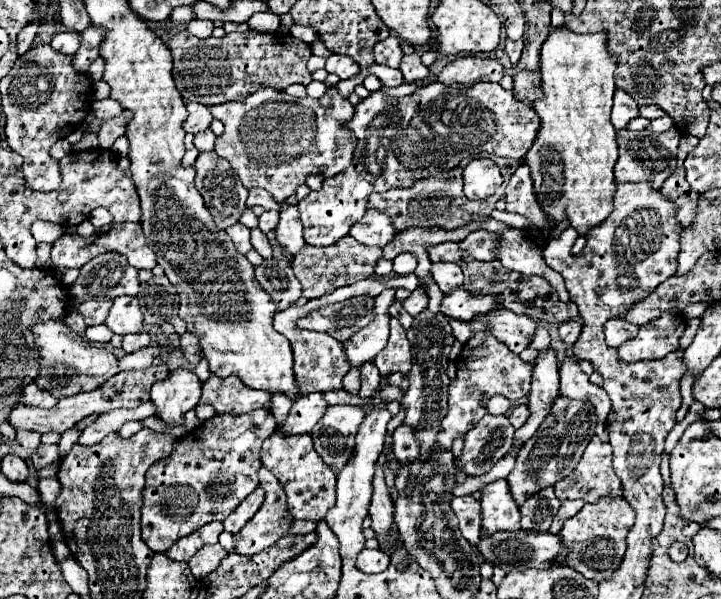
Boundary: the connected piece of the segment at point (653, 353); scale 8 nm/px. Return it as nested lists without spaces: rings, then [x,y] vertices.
[[[682,313],[660,315],[660,319],[654,319],[646,325],[642,325],[634,339],[630,339],[628,343],[622,343],[618,347],[618,357],[626,363],[636,363],[636,361],[642,361],[642,359],[662,359],[668,353],[680,349],[680,337],[684,333],[684,327],[686,327],[686,319],[684,319]]]

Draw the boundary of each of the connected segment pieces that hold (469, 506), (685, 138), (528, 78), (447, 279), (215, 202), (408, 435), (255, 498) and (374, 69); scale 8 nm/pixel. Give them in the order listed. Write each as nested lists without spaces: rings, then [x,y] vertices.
[[[464,495],[464,497],[454,497],[450,505],[452,505],[454,513],[458,515],[462,535],[472,543],[472,547],[476,551],[476,543],[480,539],[480,523],[482,523],[480,501],[476,501],[472,495]]]
[[[682,135],[678,145],[678,154],[677,154],[677,167],[678,167],[678,159],[686,159],[686,156],[692,149],[694,149],[694,145],[698,143],[698,139],[696,137],[692,137],[692,135]]]
[[[540,71],[518,73],[514,77],[514,91],[516,91],[516,99],[538,99],[542,95],[540,93]]]
[[[436,263],[432,267],[432,275],[442,293],[450,293],[452,289],[458,289],[464,281],[462,269],[454,263]]]
[[[200,153],[196,159],[196,187],[218,229],[238,223],[240,211],[246,209],[248,191],[236,179],[226,159],[220,159],[216,153]]]
[[[400,425],[394,431],[394,455],[400,463],[412,463],[418,457],[418,441],[408,425]]]
[[[258,487],[258,489],[252,491],[252,493],[232,511],[232,515],[224,521],[224,531],[228,531],[228,533],[238,533],[238,531],[256,515],[256,511],[260,509],[262,501],[264,501],[264,489]]]
[[[372,65],[372,67],[368,67],[368,69],[362,69],[356,77],[354,77],[354,81],[358,81],[358,83],[362,83],[362,79],[366,77],[366,75],[376,75],[380,81],[382,81],[382,85],[386,85],[386,87],[398,87],[398,85],[402,85],[404,83],[404,77],[400,75],[400,69],[390,69],[390,67],[384,67],[384,65]]]

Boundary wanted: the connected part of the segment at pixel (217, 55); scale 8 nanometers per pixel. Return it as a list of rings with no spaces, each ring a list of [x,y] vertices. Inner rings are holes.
[[[188,31],[178,33],[170,41],[174,59],[174,81],[180,95],[188,101],[202,105],[220,105],[236,101],[242,95],[250,95],[260,87],[272,87],[284,91],[292,83],[308,85],[312,81],[306,63],[310,59],[310,45],[294,39],[288,33],[228,33],[222,39],[208,37],[198,39]]]

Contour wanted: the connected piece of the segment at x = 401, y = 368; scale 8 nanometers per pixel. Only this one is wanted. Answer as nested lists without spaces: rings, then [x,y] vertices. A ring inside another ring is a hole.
[[[394,317],[390,319],[388,345],[376,355],[374,363],[382,375],[390,375],[396,371],[402,375],[408,375],[410,371],[410,343],[406,339],[406,331]]]

